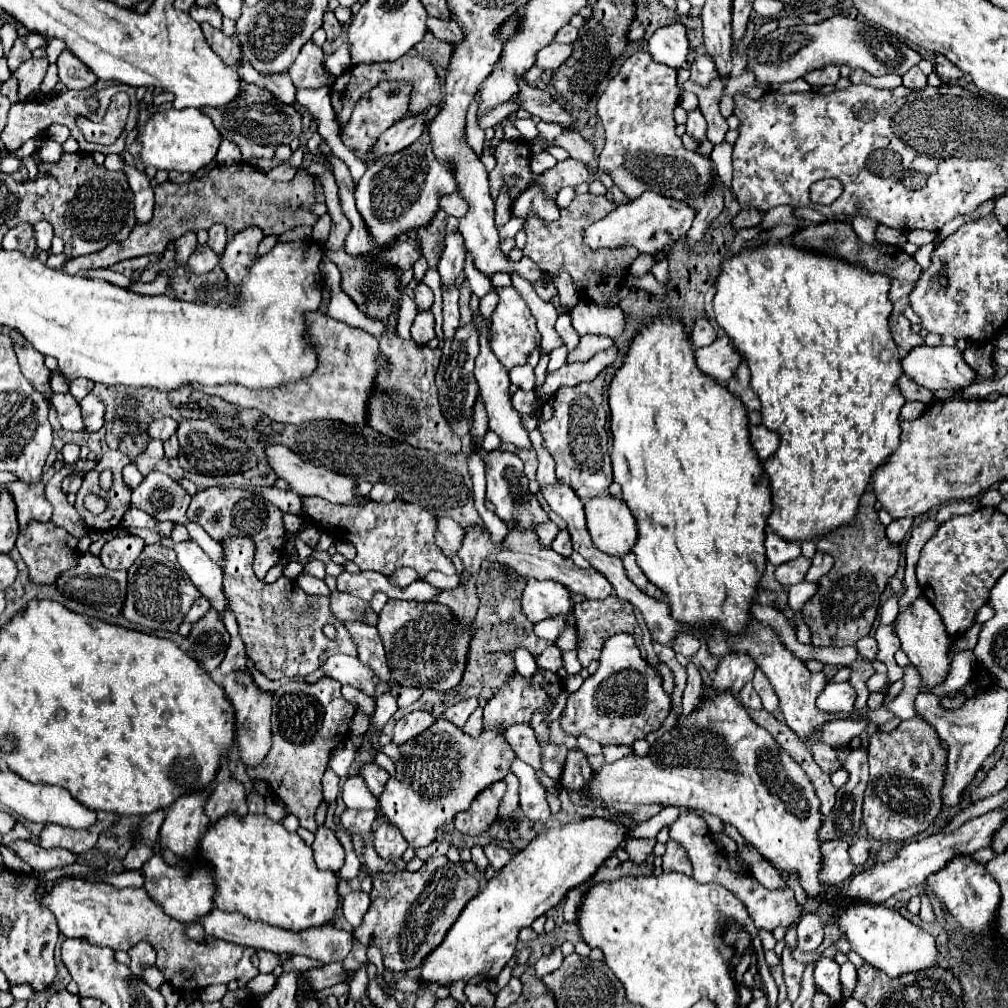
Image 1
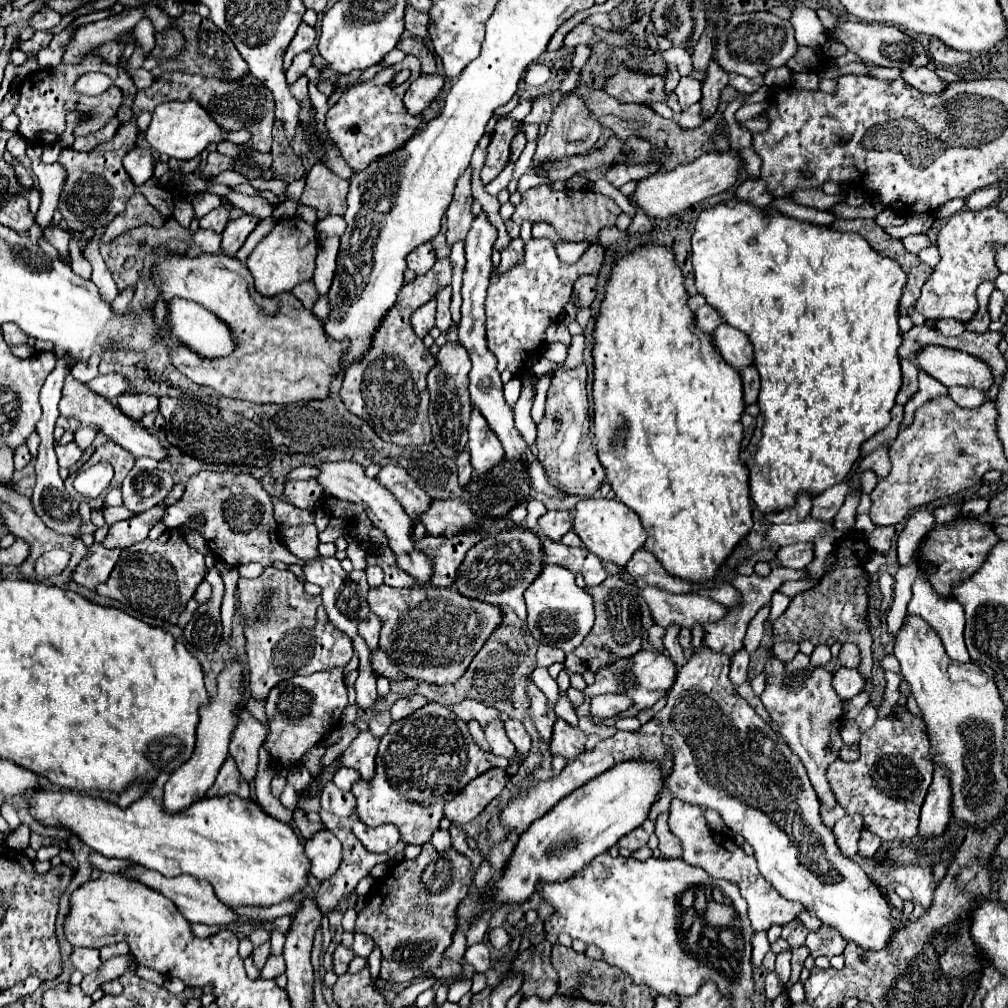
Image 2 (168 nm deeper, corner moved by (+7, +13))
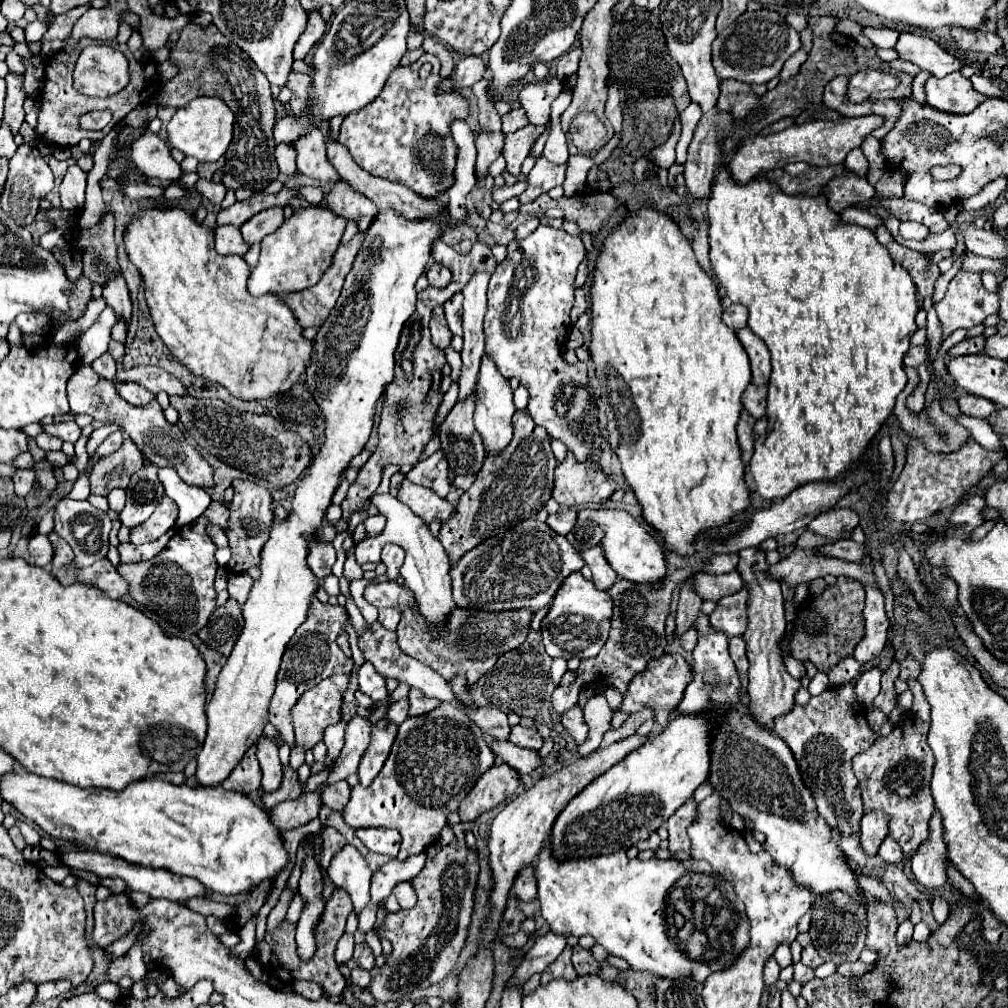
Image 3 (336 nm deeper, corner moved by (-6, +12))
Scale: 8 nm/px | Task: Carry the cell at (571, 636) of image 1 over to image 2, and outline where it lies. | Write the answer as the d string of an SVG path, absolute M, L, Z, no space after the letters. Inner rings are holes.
M544 566L544 572L538 576L538 580L528 588L524 594L528 604L528 620L526 626L532 632L532 636L548 646L556 646L570 654L574 648L578 648L594 624L594 606L592 596L578 588L574 582L574 574L562 566Z

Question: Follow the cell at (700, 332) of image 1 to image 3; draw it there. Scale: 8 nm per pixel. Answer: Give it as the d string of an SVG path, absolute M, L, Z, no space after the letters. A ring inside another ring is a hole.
M729 305L723 311L723 321L727 327L731 327L733 331L741 329L747 325L747 309L743 305Z

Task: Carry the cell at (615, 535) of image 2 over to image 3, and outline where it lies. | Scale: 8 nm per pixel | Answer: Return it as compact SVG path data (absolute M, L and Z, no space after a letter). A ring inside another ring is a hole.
M581 509L577 513L581 521L593 521L603 529L601 547L609 565L619 573L619 577L633 583L659 583L665 577L665 555L663 547L653 539L647 527L643 527L635 517L621 509Z

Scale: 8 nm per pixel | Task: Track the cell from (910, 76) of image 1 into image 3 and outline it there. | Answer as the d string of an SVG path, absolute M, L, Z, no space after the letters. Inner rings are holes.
M949 73L947 77L929 77L925 83L927 103L935 109L949 113L971 113L987 95L973 89L971 81L961 73Z

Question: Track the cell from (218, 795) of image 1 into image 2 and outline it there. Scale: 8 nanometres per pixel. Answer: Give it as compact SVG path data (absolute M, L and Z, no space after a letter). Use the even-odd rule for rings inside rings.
M232 756L222 764L214 786L208 790L208 796L224 796L224 794L238 794L242 798L248 798L250 794L250 786L246 780L242 782L242 776Z

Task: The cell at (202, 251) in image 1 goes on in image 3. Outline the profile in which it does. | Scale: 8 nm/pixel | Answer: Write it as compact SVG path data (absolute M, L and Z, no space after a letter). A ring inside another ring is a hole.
M225 225L215 229L215 249L217 253L223 253L223 255L235 253L243 257L249 251L249 243L245 243L245 239L241 237L239 227Z

